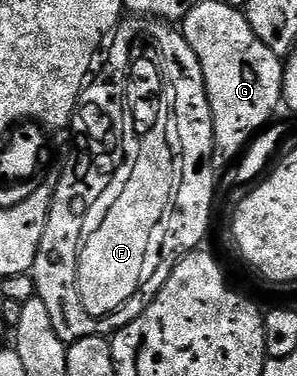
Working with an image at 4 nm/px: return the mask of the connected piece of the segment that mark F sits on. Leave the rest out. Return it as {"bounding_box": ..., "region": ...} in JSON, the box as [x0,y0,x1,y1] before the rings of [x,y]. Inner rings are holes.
{"bounding_box":[29,16,217,342],"region":[[[131,16],[120,21],[119,27],[112,33],[101,70],[98,69],[94,73],[79,96],[77,110],[91,110],[94,115],[81,116],[77,111],[74,114],[72,131],[84,130],[86,134],[74,137],[75,146],[63,164],[63,173],[58,173],[55,197],[51,200],[45,234],[41,238],[41,248],[37,250],[37,258],[29,273],[35,280],[35,295],[41,298],[41,302],[45,302],[45,307],[49,310],[53,330],[57,330],[57,334],[65,342],[74,342],[90,336],[110,337],[129,322],[133,322],[150,306],[171,271],[175,269],[175,265],[188,252],[196,251],[202,245],[199,243],[207,236],[207,227],[211,224],[211,207],[216,207],[217,204],[217,169],[211,163],[211,156],[215,153],[213,114],[205,90],[205,78],[201,74],[201,62],[197,54],[193,54],[193,46],[180,50],[179,68],[175,68],[171,52],[163,52],[163,48],[179,48],[179,39],[182,36],[178,27],[158,18]]]}

